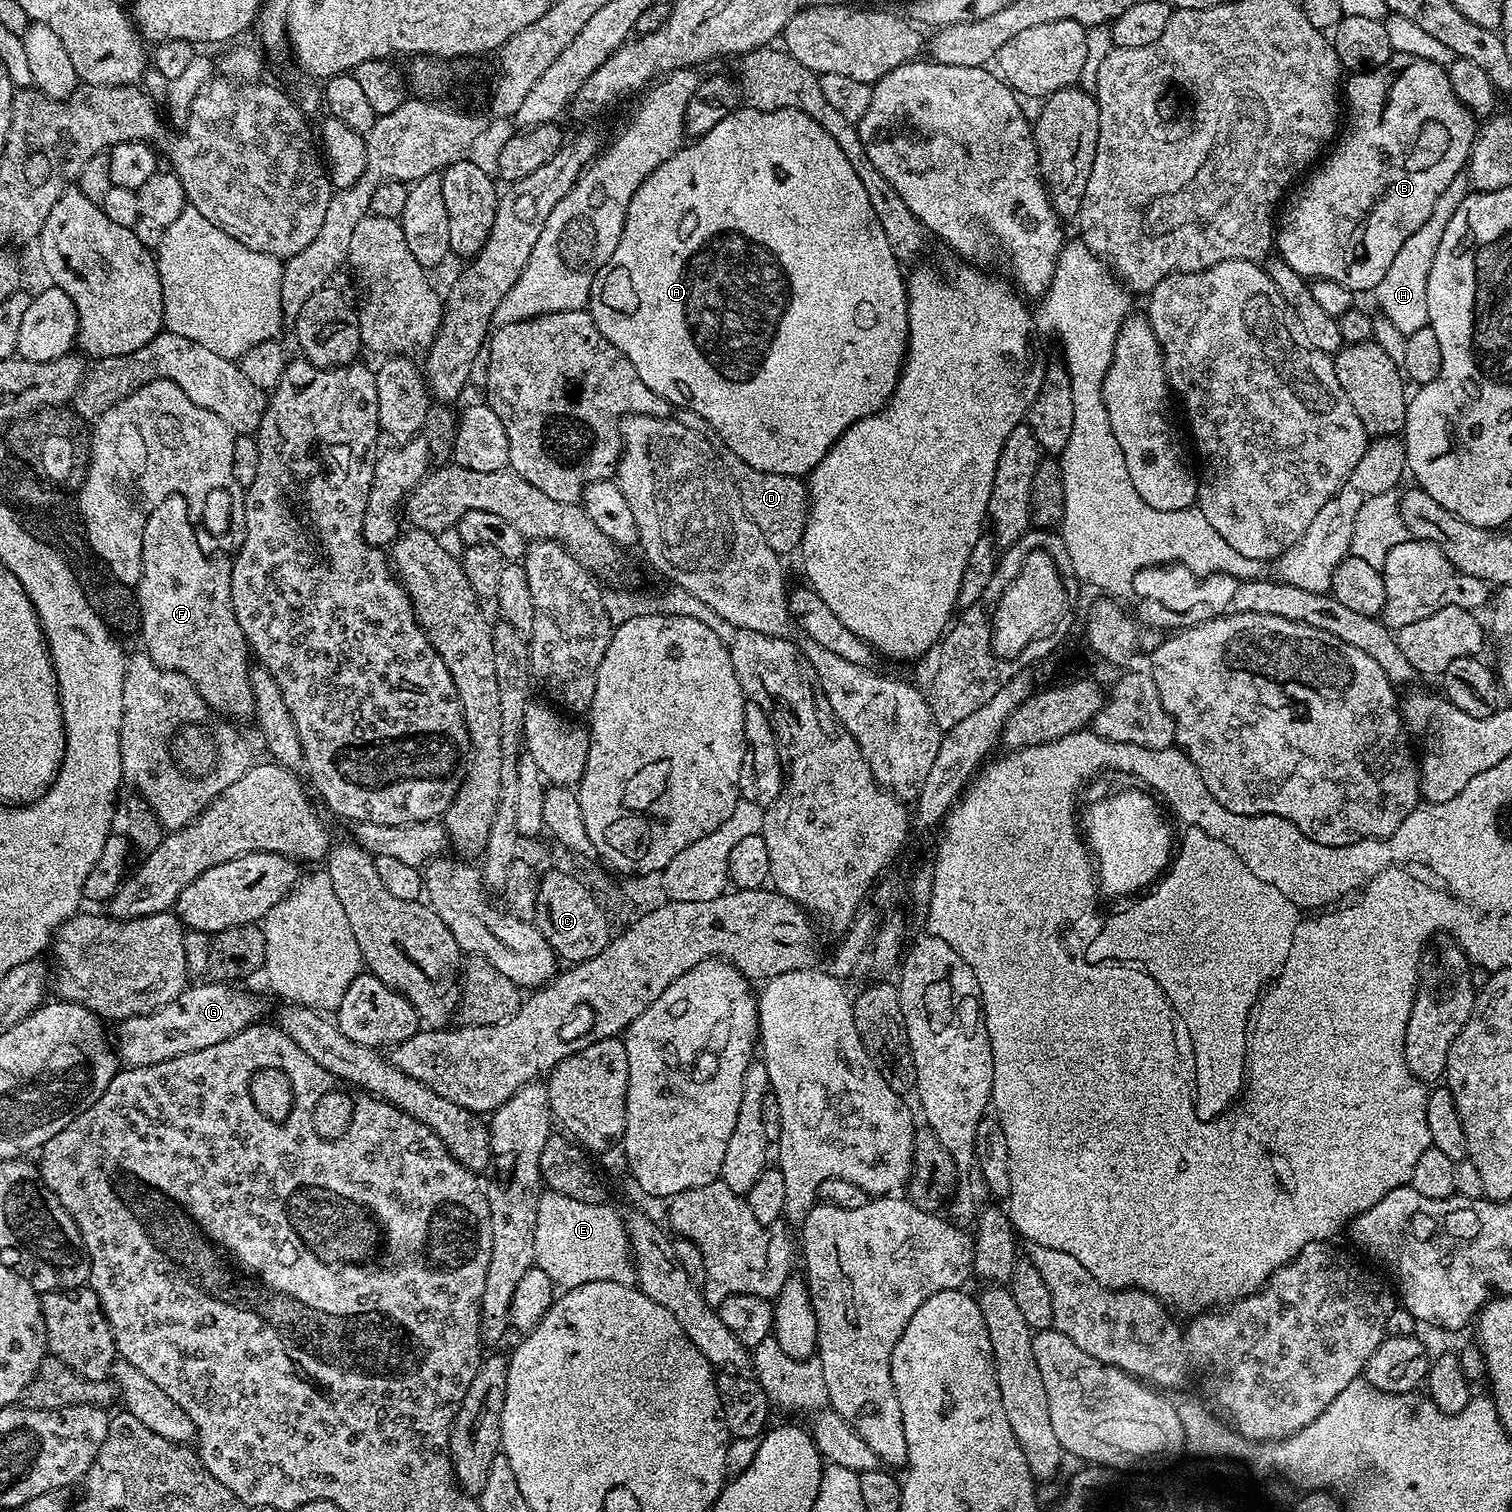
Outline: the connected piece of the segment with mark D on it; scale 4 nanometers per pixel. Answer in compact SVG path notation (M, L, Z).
M729 451L723 453L722 463L732 481L736 483L746 514L752 519L754 526L762 530L766 542L770 542L775 552L795 553L799 549L800 539L808 521L808 489L805 481L798 476L754 470L754 466L742 462L738 454Z

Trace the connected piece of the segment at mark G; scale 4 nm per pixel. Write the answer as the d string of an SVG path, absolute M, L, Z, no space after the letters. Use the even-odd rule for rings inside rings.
M196 982L185 988L178 998L174 998L174 1002L145 1016L132 1016L123 1021L119 1025L119 1059L133 1068L145 1068L151 1064L166 1062L170 1058L178 1058L182 1054L190 1054L194 1050L206 1050L206 1046L218 1046L218 1042L226 1042L226 1038L234 1038L234 1034L246 1031L251 1024L261 1019L260 1004L254 997L247 996L236 988L227 988L228 986L224 982Z

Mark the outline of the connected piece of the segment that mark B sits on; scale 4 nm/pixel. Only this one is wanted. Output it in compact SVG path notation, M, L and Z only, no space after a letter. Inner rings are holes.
M1397 52L1382 66L1360 70L1349 76L1352 77L1349 80L1347 77L1342 88L1343 95L1346 97L1346 123L1334 147L1327 153L1328 161L1324 165L1321 163L1311 173L1312 180L1303 181L1304 189L1297 194L1296 201L1285 210L1284 217L1282 217L1283 212L1279 217L1278 227L1274 232L1274 248L1279 259L1286 261L1290 270L1294 270L1299 276L1338 282L1342 287L1350 289L1353 294L1360 294L1367 288L1368 291L1376 289L1382 282L1383 275L1386 274L1386 270L1390 269L1391 262L1397 257L1398 250L1401 250L1406 238L1414 234L1422 226L1422 222L1433 213L1434 202L1441 197L1442 190L1454 181L1456 175L1465 171L1468 156L1472 152L1472 143L1478 135L1478 120L1458 98L1458 94L1454 94L1454 86L1450 86L1450 78L1445 65L1426 62L1426 58L1414 58L1410 54Z

